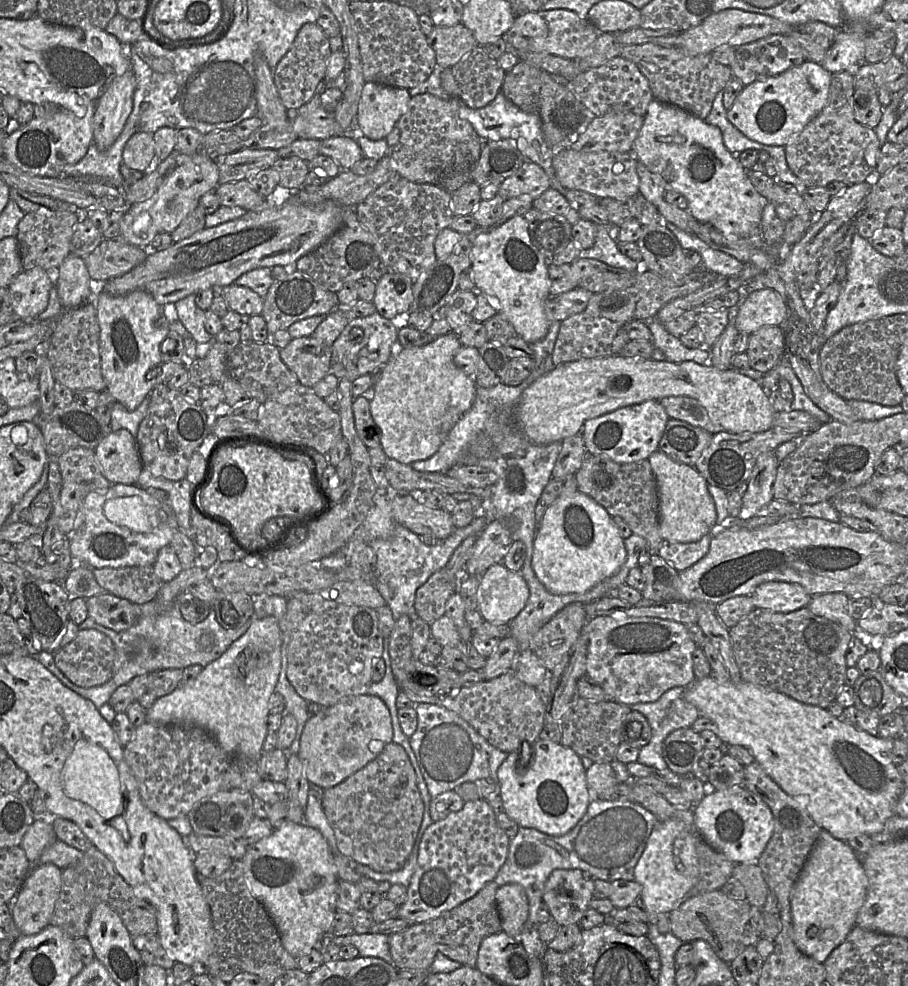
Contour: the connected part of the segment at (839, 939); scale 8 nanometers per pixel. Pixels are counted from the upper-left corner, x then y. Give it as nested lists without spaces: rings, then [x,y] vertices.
[[[822,829],[791,892],[793,938],[797,948],[823,963],[849,935],[868,891],[868,879],[854,849]]]

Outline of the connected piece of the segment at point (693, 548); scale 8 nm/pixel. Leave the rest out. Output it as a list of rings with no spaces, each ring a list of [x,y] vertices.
[[[707,534],[697,542],[677,543],[664,540],[659,547],[658,556],[679,573],[693,566],[709,551],[712,536]]]

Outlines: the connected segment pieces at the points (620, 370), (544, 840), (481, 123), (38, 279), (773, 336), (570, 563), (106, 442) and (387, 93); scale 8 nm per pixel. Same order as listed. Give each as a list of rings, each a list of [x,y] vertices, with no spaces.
[[[619,355],[604,358],[582,359],[560,364],[549,373],[535,380],[522,393],[515,411],[517,425],[533,443],[546,445],[562,442],[580,434],[586,421],[613,412],[619,408],[639,404],[647,400],[660,401],[670,396],[688,396],[698,400],[708,411],[710,418],[726,432],[740,434],[763,432],[773,427],[776,412],[761,385],[732,368],[719,370],[711,365],[693,361],[674,363],[652,359],[632,359]]]
[[[596,798],[590,801],[585,815],[575,827],[562,836],[550,836],[533,828],[519,827],[515,837],[509,841],[506,861],[497,872],[493,881],[496,882],[498,887],[516,883],[525,890],[528,899],[529,915],[519,935],[519,940],[529,956],[543,959],[547,948],[547,944],[539,938],[538,926],[540,923],[537,919],[537,913],[542,903],[544,886],[550,874],[556,869],[578,869],[590,874],[590,877],[593,879],[600,879],[610,883],[615,880],[634,880],[635,866],[645,849],[653,828],[658,822],[654,814],[640,804],[627,800],[627,798],[615,800]]]
[[[499,91],[495,99],[483,108],[472,109],[461,102],[459,116],[473,126],[481,140],[508,140],[512,142],[523,156],[544,170],[550,180],[551,187],[558,190],[561,194],[565,193],[565,190],[569,190],[563,188],[556,179],[552,165],[555,153],[544,138],[541,129],[543,121],[537,112],[528,113],[522,111],[508,100],[502,91]]]
[[[39,266],[21,271],[8,286],[14,315],[22,320],[37,318],[46,309],[53,286],[51,272]]]
[[[780,326],[762,328],[749,336],[746,354],[750,367],[762,373],[775,368],[785,355],[784,332]]]
[[[575,491],[571,495],[561,495],[554,503],[552,503],[547,508],[534,540],[532,568],[539,581],[552,594],[564,595],[570,593],[584,593],[590,590],[591,588],[595,587],[605,579],[615,575],[626,561],[626,558],[627,558],[627,552],[624,546],[624,539],[621,537],[619,530],[617,526],[614,524],[610,514],[606,511],[606,509],[603,506],[598,504],[591,497],[579,491]]]
[[[126,429],[111,431],[95,448],[103,475],[111,484],[134,485],[142,471],[135,438]]]
[[[366,82],[358,105],[356,128],[371,140],[385,139],[407,111],[408,89]]]

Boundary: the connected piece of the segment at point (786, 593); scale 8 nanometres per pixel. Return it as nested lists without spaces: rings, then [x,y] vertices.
[[[765,582],[752,595],[756,608],[789,613],[808,606],[812,595],[797,583]]]

